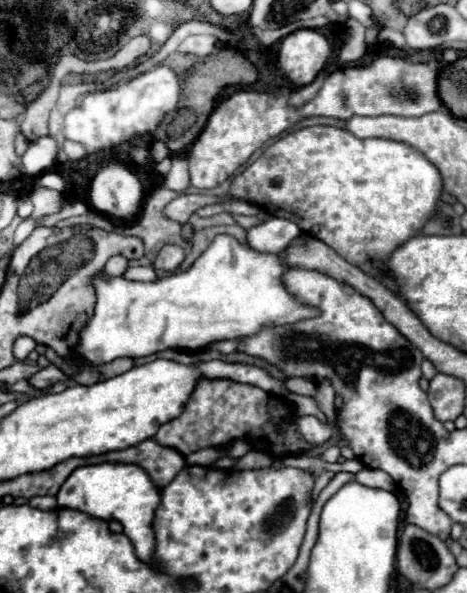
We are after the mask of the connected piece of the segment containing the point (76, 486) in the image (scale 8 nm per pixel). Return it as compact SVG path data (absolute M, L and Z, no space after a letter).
M97 464L97 466L81 466L71 472L71 476L63 482L57 504L61 508L81 510L93 518L101 520L117 520L123 524L125 536L131 540L135 554L143 562L151 562L155 551L155 534L153 530L153 510L159 502L159 490L149 482L145 470L133 464Z

